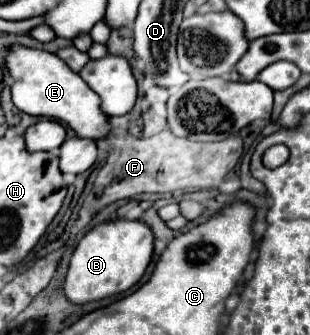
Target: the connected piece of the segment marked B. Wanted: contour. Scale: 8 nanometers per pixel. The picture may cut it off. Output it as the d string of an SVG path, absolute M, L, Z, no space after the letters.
M111 220L95 226L77 244L65 278L65 296L71 304L87 304L121 294L145 274L153 254L153 232L137 220Z

